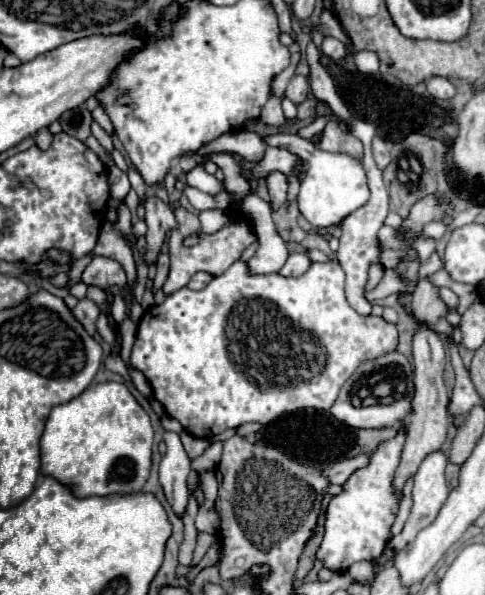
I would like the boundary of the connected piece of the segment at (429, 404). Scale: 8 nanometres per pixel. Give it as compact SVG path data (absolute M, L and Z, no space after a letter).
M417 322L417 332L413 334L413 372L415 372L415 396L411 402L411 412L405 416L407 424L407 442L401 454L401 464L395 474L395 486L401 492L405 480L417 472L423 458L435 450L439 450L447 440L449 418L447 418L447 404L449 392L443 382L443 368L445 368L445 348L437 332L433 332L425 322Z

